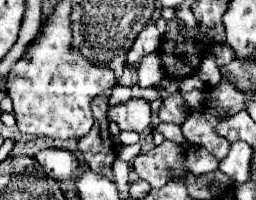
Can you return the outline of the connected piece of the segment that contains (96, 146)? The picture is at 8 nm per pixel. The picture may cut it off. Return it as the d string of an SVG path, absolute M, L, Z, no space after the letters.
M101 116L101 122L95 122L91 132L79 140L79 150L87 162L87 166L101 174L111 174L111 162L115 158L115 146L109 140L109 126L107 120Z

